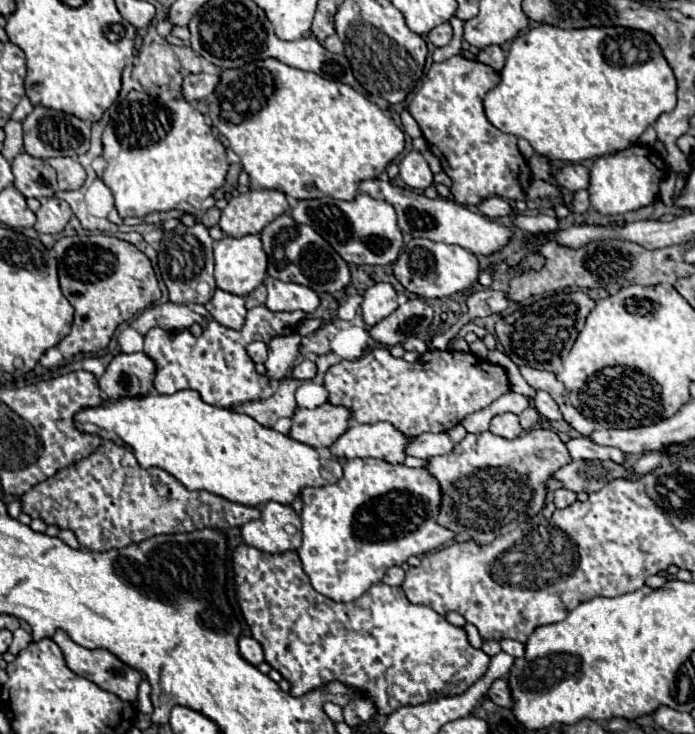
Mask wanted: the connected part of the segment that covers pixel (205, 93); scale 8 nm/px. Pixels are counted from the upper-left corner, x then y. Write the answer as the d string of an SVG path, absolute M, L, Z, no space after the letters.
M196 73L188 75L182 85L182 93L186 101L202 101L208 99L214 89L220 83L220 75L206 75L206 73Z

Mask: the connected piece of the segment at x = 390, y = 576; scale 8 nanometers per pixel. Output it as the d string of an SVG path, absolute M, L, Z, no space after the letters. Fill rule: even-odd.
M390 567L384 575L384 583L388 583L388 585L402 585L402 581L404 581L402 567Z

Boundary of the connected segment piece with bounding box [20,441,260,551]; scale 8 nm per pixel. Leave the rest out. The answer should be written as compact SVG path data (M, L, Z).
M104 441L88 459L60 469L42 485L34 485L20 497L20 503L22 513L42 519L46 525L74 531L78 543L92 551L128 547L162 533L242 527L246 521L260 517L258 507L238 505L206 491L190 491L164 469L140 467L134 453L114 441Z

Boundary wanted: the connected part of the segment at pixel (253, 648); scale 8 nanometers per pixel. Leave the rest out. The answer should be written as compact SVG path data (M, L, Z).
M242 637L238 641L238 647L240 647L240 655L252 663L252 665L260 665L264 661L264 651L262 651L262 645L254 639L254 637Z

